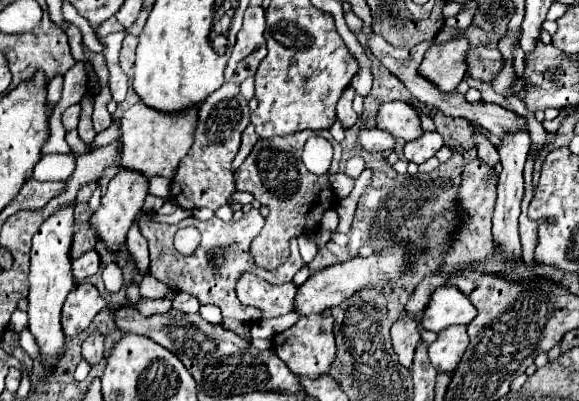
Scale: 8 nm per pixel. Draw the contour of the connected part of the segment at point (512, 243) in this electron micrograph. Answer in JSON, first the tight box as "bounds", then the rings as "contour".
{"bounds":[493,132,529,254],"contour":[[[519,132],[515,136],[507,136],[501,146],[499,146],[499,160],[503,164],[503,170],[499,172],[499,184],[497,184],[497,206],[493,214],[493,238],[503,246],[507,254],[521,254],[521,242],[519,242],[519,232],[517,232],[517,218],[519,218],[519,208],[523,200],[523,164],[529,154],[529,134]]]}

